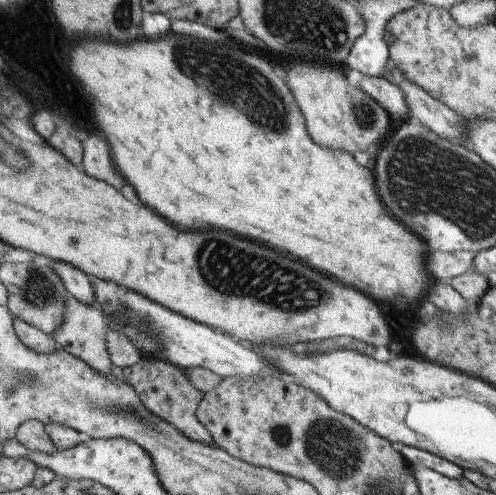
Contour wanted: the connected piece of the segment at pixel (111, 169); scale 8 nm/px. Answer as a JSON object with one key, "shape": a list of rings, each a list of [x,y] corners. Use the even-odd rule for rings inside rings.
{"shape":[[[91,134],[87,140],[81,140],[81,148],[81,166],[83,166],[85,174],[89,174],[93,178],[101,178],[119,190],[123,186],[123,178],[119,176],[119,172],[115,170],[115,166],[111,162],[107,144],[99,136]]]}

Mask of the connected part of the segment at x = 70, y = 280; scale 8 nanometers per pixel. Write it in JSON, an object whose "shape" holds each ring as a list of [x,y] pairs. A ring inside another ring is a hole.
{"shape":[[[52,261],[53,267],[49,268],[57,274],[61,286],[67,290],[70,296],[73,296],[77,302],[95,306],[95,298],[93,298],[93,293],[91,292],[89,278],[83,272],[79,272],[73,266],[69,266],[69,264]]]}

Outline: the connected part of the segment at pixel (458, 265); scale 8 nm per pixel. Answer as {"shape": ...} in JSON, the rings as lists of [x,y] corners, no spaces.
{"shape":[[[469,251],[431,252],[425,254],[427,270],[443,282],[449,282],[453,277],[472,269],[473,256]]]}

